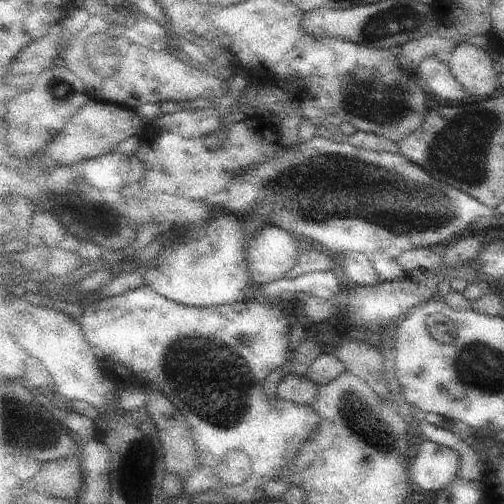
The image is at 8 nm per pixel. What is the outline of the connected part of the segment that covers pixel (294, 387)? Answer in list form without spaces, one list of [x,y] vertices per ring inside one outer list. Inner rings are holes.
[[[286,371],[277,388],[277,398],[312,407],[316,402],[317,392],[317,384],[314,384],[305,374],[295,375]]]

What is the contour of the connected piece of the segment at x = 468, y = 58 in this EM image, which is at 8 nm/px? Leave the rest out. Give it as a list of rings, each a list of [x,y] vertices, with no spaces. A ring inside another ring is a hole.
[[[460,42],[448,66],[456,80],[472,95],[472,99],[488,99],[494,90],[500,88],[496,66],[481,47]]]

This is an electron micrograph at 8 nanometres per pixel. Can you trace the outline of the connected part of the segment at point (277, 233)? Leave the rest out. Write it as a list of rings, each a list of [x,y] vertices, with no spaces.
[[[266,224],[247,242],[249,271],[259,285],[283,279],[295,265],[299,238],[275,224]]]

